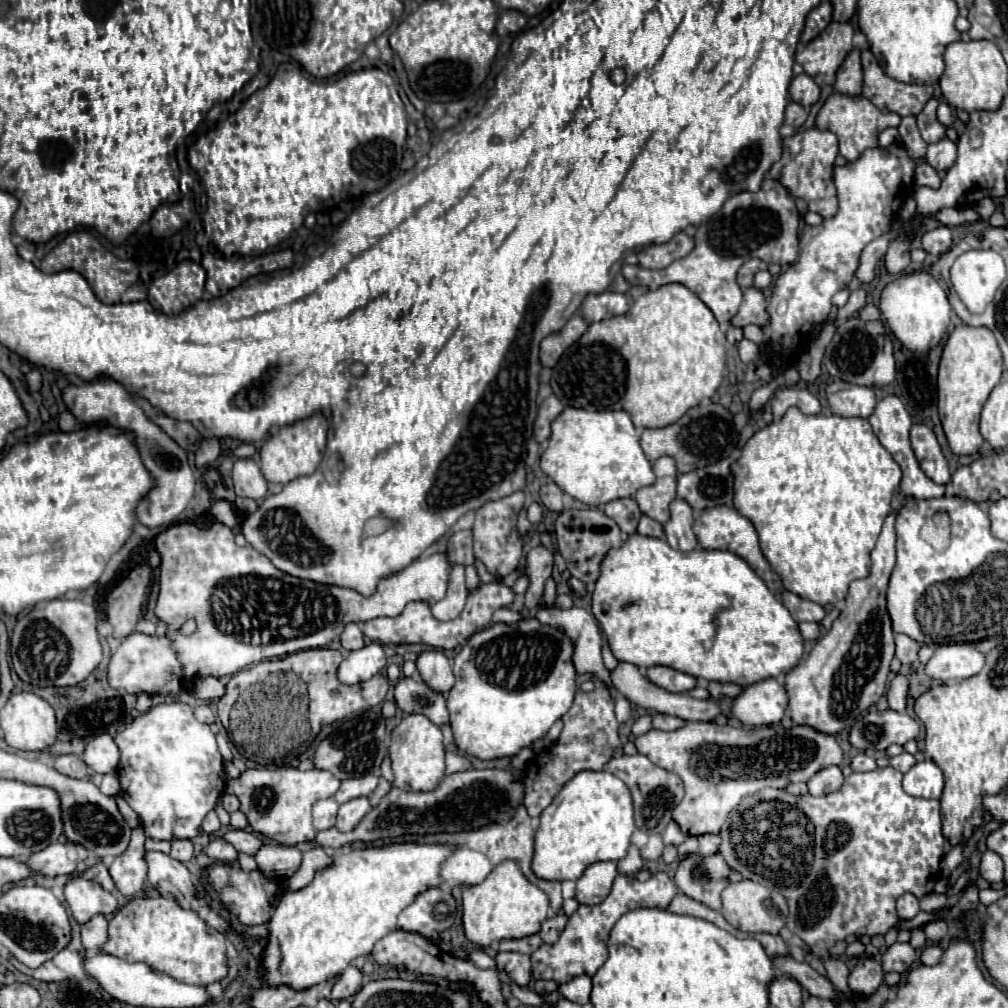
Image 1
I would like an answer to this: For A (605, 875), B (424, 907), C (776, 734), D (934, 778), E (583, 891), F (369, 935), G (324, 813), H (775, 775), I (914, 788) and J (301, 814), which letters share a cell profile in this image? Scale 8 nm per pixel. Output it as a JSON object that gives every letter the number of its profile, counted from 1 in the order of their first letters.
{"A":1,"B":2,"C":3,"D":4,"E":1,"F":5,"G":6,"H":3,"I":4,"J":7}

